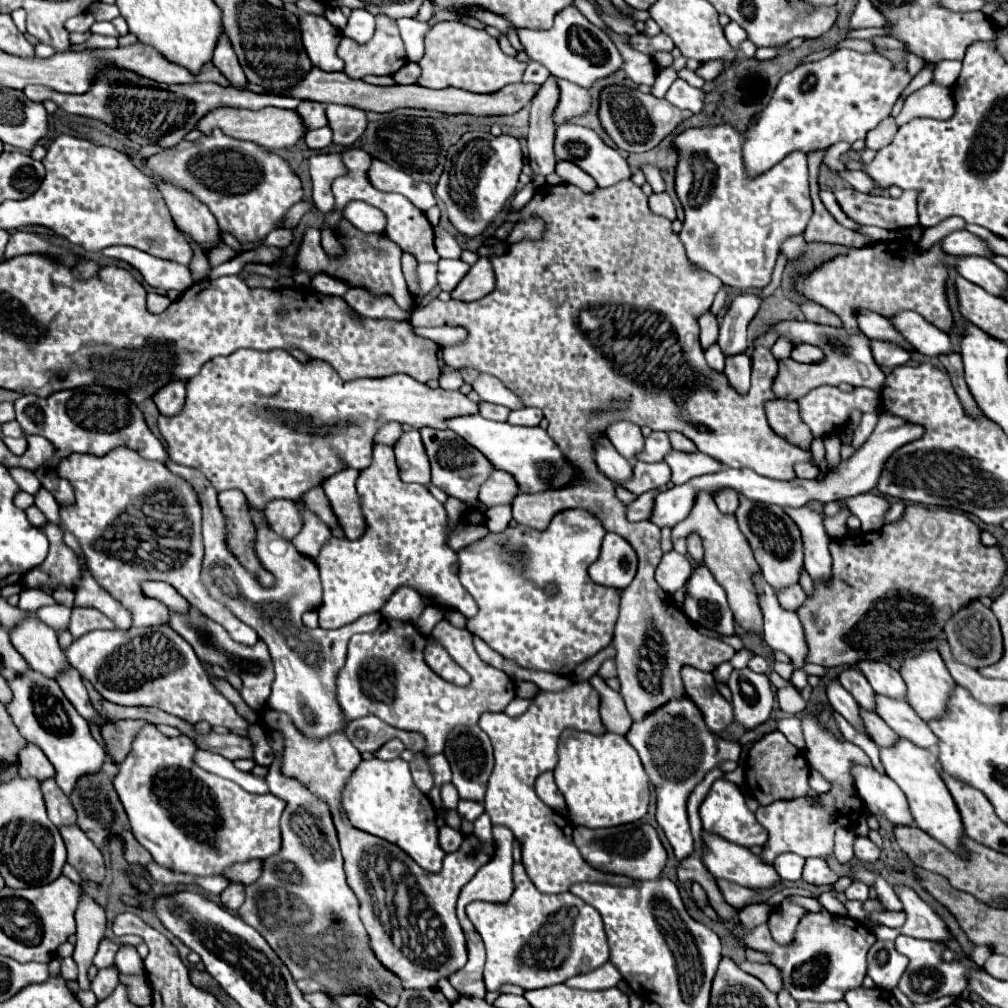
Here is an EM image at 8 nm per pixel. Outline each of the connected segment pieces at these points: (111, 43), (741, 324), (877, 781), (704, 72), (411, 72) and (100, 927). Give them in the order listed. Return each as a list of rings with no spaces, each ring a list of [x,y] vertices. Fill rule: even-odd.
[[[93,35],[87,39],[83,45],[73,45],[73,51],[85,51],[85,49],[113,49],[117,47],[117,37],[103,37],[103,35]]]
[[[739,293],[731,299],[731,305],[719,327],[719,345],[725,355],[743,353],[747,347],[747,327],[759,311],[761,297],[755,293]]]
[[[853,765],[851,775],[857,795],[863,799],[869,813],[883,815],[893,825],[913,825],[911,815],[907,815],[907,801],[895,781],[879,773],[875,767],[865,765]]]
[[[709,61],[697,69],[697,75],[701,75],[705,81],[709,81],[709,79],[715,79],[721,73],[721,69],[723,69],[721,61]]]
[[[405,63],[395,75],[393,75],[393,79],[397,81],[397,83],[415,83],[415,79],[419,77],[419,65],[417,63]]]
[[[83,891],[79,899],[79,907],[75,913],[77,919],[77,943],[73,959],[79,965],[79,989],[89,989],[91,983],[87,979],[87,969],[91,967],[91,959],[99,947],[99,941],[105,937],[105,911]]]

